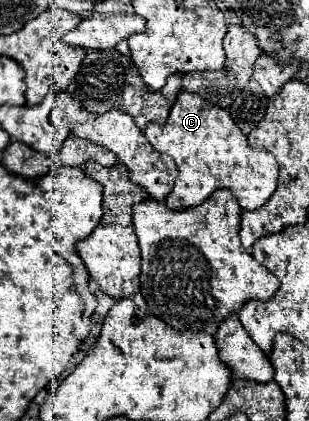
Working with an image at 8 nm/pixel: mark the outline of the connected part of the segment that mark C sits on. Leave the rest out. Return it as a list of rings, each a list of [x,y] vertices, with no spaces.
[[[180,92],[166,124],[148,124],[144,136],[156,152],[168,154],[176,162],[178,178],[166,198],[166,206],[172,210],[198,206],[218,188],[228,188],[244,210],[256,210],[276,190],[278,168],[274,158],[264,148],[250,148],[246,136],[230,118],[230,112],[206,104],[200,96]]]

